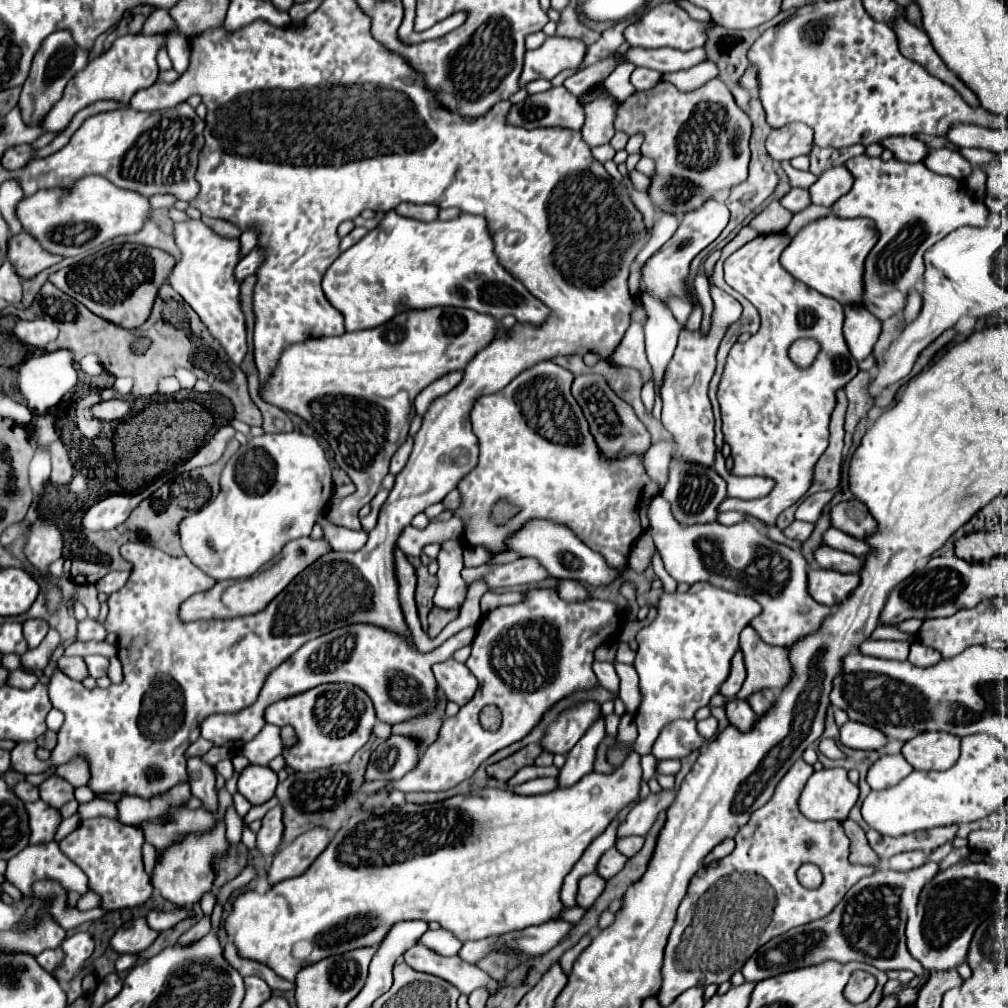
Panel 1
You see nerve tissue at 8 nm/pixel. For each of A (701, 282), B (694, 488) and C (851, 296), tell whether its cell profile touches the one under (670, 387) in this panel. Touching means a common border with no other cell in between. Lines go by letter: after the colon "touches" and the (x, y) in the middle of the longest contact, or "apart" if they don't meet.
A: touches (711, 311)
B: touches (691, 462)
C: apart

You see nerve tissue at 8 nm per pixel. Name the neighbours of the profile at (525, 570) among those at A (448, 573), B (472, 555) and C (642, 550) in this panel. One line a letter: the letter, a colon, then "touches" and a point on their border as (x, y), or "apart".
A: touches (462, 576)
B: touches (474, 566)
C: apart

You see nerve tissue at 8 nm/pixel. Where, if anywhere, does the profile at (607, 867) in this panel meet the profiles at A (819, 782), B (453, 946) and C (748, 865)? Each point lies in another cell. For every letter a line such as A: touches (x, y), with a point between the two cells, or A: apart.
A: apart
B: apart
C: apart

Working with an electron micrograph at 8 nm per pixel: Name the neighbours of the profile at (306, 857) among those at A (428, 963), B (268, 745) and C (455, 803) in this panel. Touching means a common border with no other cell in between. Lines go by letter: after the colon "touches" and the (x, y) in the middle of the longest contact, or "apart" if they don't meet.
A: apart
B: apart
C: touches (309, 865)

